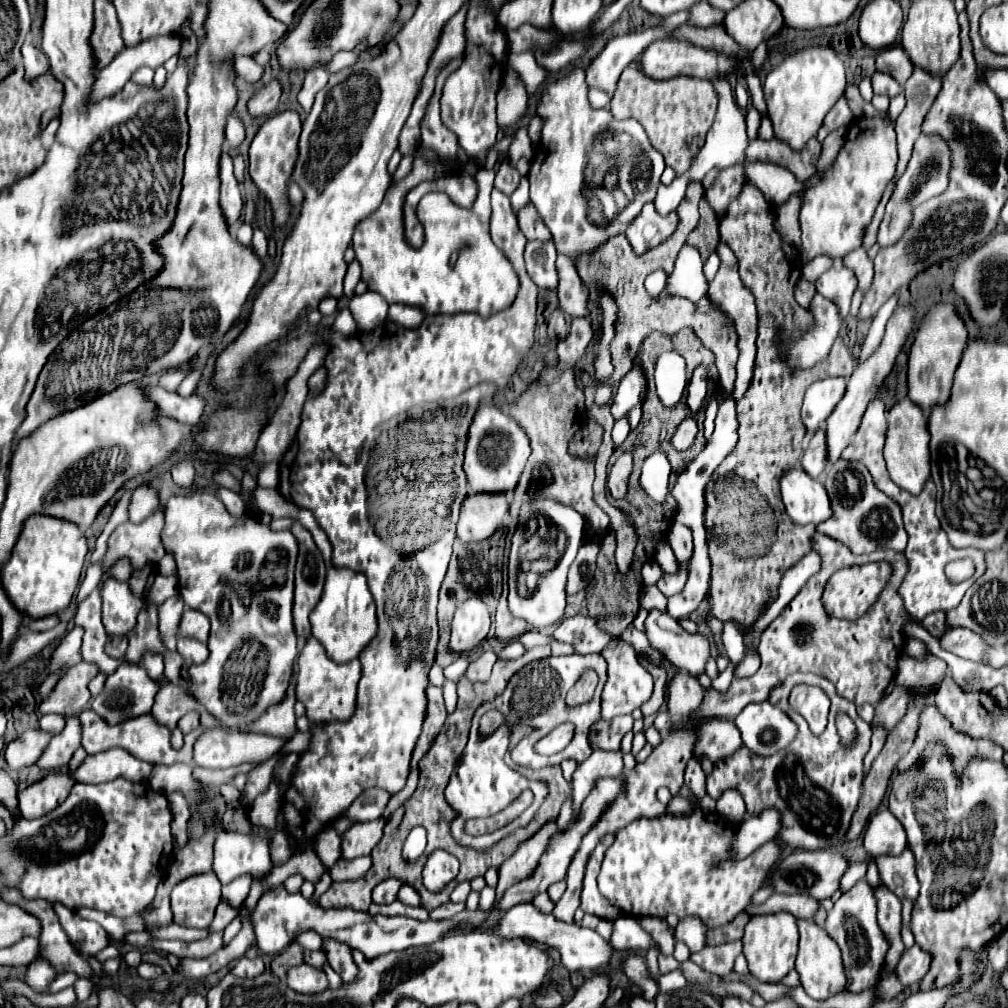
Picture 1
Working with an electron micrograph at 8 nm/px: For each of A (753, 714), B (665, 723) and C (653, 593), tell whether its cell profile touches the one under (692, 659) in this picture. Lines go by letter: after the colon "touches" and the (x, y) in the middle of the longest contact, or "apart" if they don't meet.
A: apart
B: apart
C: touches (657, 609)

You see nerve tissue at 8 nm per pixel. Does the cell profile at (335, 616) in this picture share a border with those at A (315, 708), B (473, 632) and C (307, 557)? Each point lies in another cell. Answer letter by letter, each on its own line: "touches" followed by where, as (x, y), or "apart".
A: touches (327, 654)
B: apart
C: touches (320, 597)

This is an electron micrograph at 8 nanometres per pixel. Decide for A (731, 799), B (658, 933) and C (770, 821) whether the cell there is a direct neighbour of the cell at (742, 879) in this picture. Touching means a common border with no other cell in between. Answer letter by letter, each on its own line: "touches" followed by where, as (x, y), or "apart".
A: touches (726, 819)
B: touches (652, 917)
C: touches (752, 851)

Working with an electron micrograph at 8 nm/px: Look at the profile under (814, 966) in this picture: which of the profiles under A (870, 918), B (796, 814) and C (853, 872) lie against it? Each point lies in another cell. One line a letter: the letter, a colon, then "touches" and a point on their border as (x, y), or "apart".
A: touches (843, 968)
B: apart
C: apart

